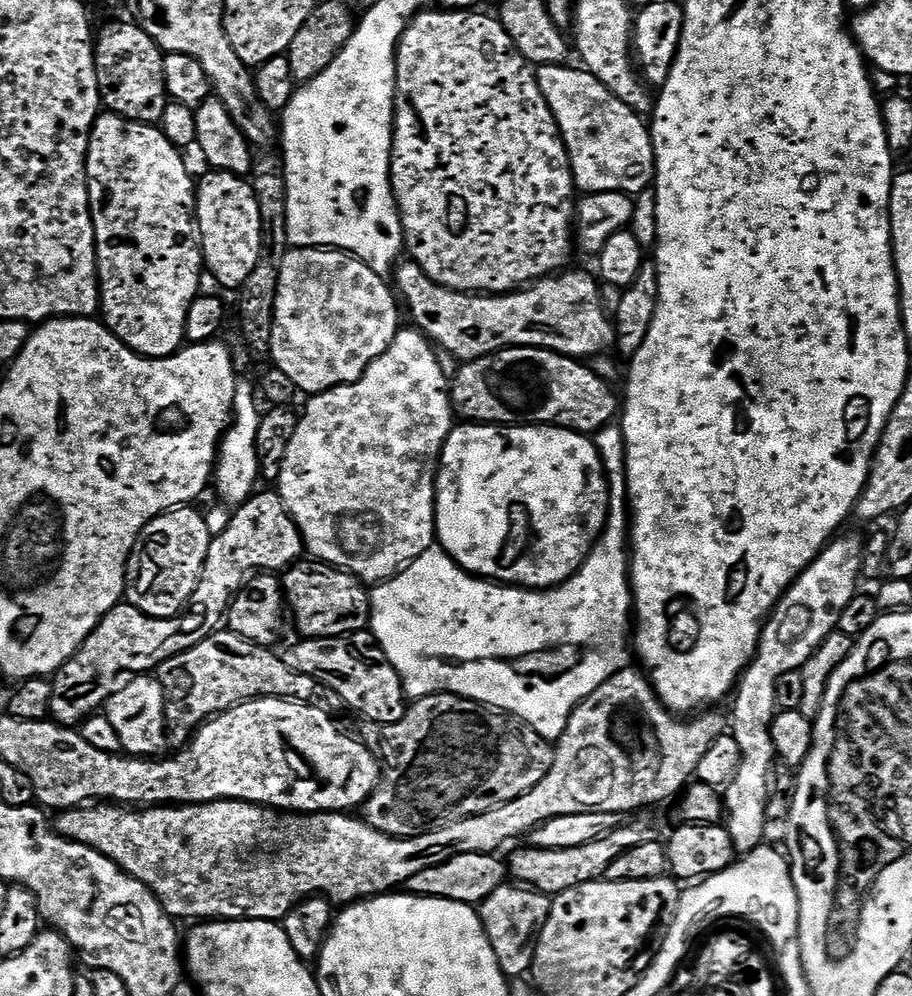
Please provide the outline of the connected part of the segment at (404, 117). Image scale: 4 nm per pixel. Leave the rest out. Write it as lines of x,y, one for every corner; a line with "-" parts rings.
421,10
411,17
408,22
408,29
402,34
400,44
396,48
396,121
392,124
392,193
396,199
396,205
400,211
400,221
404,227
404,243
406,245
407,255
428,275
434,282
438,282
447,288
453,288
459,292
475,292
477,294
503,294
506,292
515,292
533,282
542,280
546,276
559,273
561,270
569,267
568,259
574,252
574,200
571,200
574,185
572,182
572,167
568,161
568,151
564,145
564,140
560,137
560,131
556,125
554,114
542,94
542,90
536,81
535,71
530,67
527,60
518,59
518,53
510,34
500,25
499,19
483,16
480,10
469,10
467,12
446,12
435,10
428,12

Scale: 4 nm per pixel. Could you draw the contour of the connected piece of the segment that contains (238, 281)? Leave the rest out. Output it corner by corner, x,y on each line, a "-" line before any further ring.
208,170
205,173
205,176
199,177
198,180
195,219
200,237
200,250
204,253
204,266
207,275
212,275
222,287
238,290
246,282
246,278
250,278
262,246
262,218
258,214
258,198
251,183
243,176
215,170

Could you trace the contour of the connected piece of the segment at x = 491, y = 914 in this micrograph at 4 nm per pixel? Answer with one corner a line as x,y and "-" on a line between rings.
512,882
501,884
498,890
494,890
494,894
487,896
478,905
486,938
490,938
490,946
494,946
498,966
505,976
524,978
531,973
538,938
542,934
542,926
546,926
546,918
550,918
551,905
552,897
544,892
537,892
531,886
517,886

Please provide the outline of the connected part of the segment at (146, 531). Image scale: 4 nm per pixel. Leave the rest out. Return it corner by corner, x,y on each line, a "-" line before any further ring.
181,506
154,517
141,530
136,545
132,547
128,573
124,579
124,594
127,603
133,604
148,616
177,616
192,599
198,586
213,536
204,521
205,513
195,512
194,509
192,506

